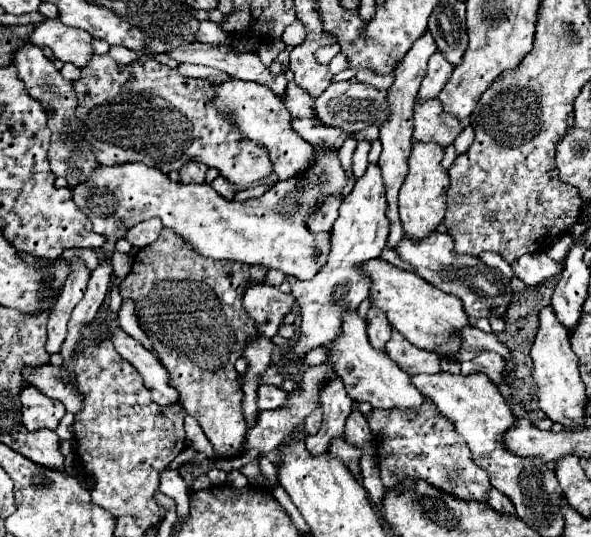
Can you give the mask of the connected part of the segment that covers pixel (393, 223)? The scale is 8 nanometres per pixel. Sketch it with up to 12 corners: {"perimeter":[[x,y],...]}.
{"perimeter":[[424,31],[394,67],[380,127],[390,237],[402,237],[398,191],[410,155],[410,103],[436,41]]}

